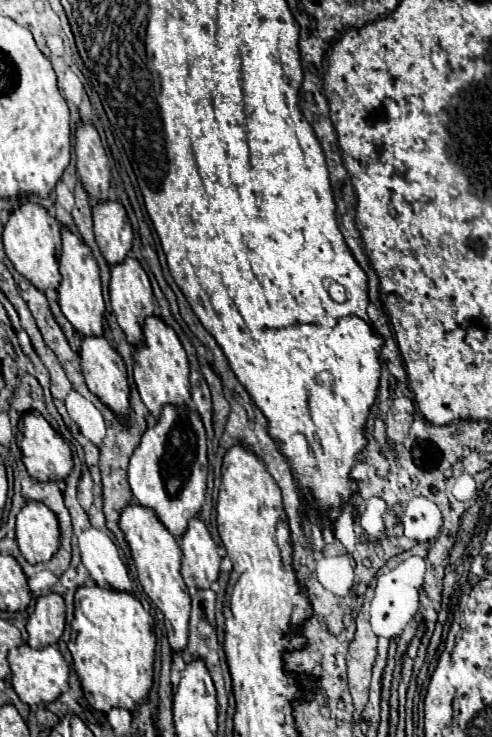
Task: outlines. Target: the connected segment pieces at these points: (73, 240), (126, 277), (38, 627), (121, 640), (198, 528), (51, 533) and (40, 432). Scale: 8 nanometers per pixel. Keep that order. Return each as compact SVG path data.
M60 226L62 236L62 252L60 252L60 286L58 286L58 302L62 308L62 314L70 320L70 324L82 334L82 336L98 336L104 334L102 318L104 318L104 300L100 290L100 268L94 260L94 254L90 246L82 240L82 236L68 228Z
M126 256L124 264L116 264L116 268L110 268L110 302L112 302L112 310L118 318L118 324L126 334L126 340L130 344L138 344L142 340L144 318L154 314L156 310L154 310L154 302L152 302L150 280L136 258Z
M46 594L36 600L34 614L28 618L28 644L42 648L58 642L66 624L66 604L60 594Z
M96 584L82 586L76 592L76 610L72 620L68 650L74 658L76 674L82 682L86 700L98 712L124 708L134 712L148 700L154 674L154 620L144 606L126 592L104 590Z
M194 516L188 520L188 530L180 538L182 578L188 588L210 588L218 578L220 554L206 524Z
M28 500L16 516L16 540L30 564L48 562L60 548L60 526L56 514L38 500Z
M26 412L22 416L22 462L28 470L28 474L34 480L46 482L46 480L56 480L56 478L66 478L72 470L72 452L70 446L64 442L64 438L48 424L48 420L40 412Z

